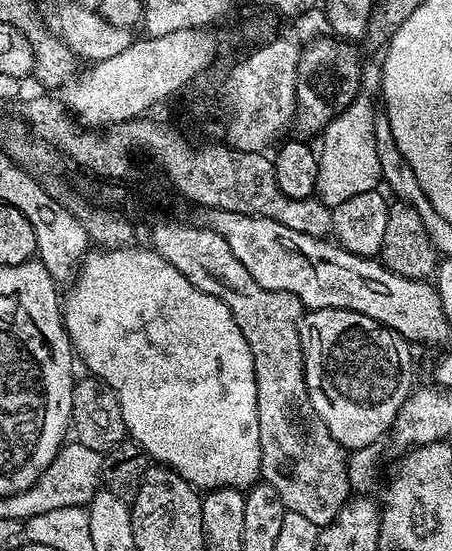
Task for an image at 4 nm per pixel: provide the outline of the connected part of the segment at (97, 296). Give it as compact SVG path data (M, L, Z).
M104 247L98 248L92 255L86 256L82 266L77 271L75 278L75 286L77 289L73 289L69 293L69 301L67 297L67 304L63 309L63 316L65 319L65 327L69 330L69 342L75 347L75 357L78 362L85 361L86 370L91 371L92 376L100 377L103 383L107 383L111 387L111 391L115 391L115 395L119 399L119 407L123 411L125 416L125 432L131 435L131 440L135 442L138 447L150 457L155 459L158 466L166 469L174 469L176 473L181 474L183 479L187 479L189 484L198 491L208 491L210 489L224 489L233 488L240 489L242 491L248 490L250 486L254 484L261 477L261 452L259 451L259 411L255 407L255 394L253 391L253 360L251 355L247 352L247 346L245 344L245 336L243 331L237 329L237 325L232 321L229 316L229 309L221 303L218 297L207 297L203 291L198 289L191 289L187 282L182 277L173 272L170 265L165 264L165 260L158 257L157 252L152 247L145 247L145 249L133 249L134 247L122 247L119 249L106 249Z

